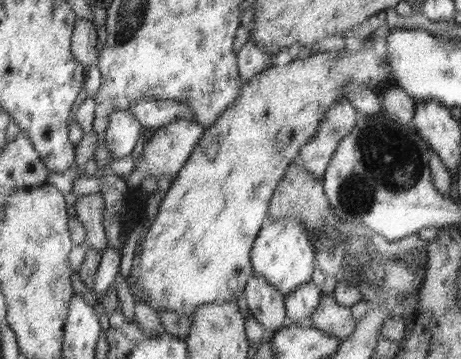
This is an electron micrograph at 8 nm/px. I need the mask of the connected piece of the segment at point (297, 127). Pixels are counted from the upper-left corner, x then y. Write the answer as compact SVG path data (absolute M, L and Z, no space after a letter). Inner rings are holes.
M386 38L370 46L352 41L351 46L340 53L308 44L305 51L293 53L290 63L279 67L270 60L260 73L244 83L237 102L214 126L205 130L189 162L175 176L164 196L145 234L145 241L141 242L140 252L133 258L127 278L132 296L144 300L157 311L169 310L188 316L192 316L199 306L216 301L235 303L242 297L250 277L254 275L254 243L270 218L271 202L286 171L295 163L308 141L314 140L329 109L345 97L345 86L349 82L358 81L373 91L395 84L387 48ZM214 143L217 151L210 160L206 158L206 150Z

